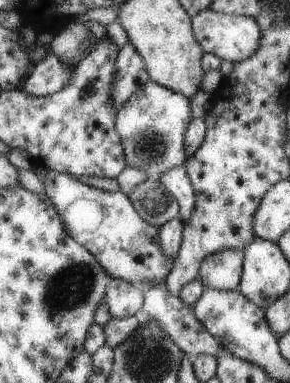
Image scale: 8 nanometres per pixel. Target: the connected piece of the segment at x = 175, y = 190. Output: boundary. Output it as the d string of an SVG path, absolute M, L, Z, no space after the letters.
M174 166L161 173L158 181L172 194L179 205L177 217L185 222L195 204L195 195L183 166Z

